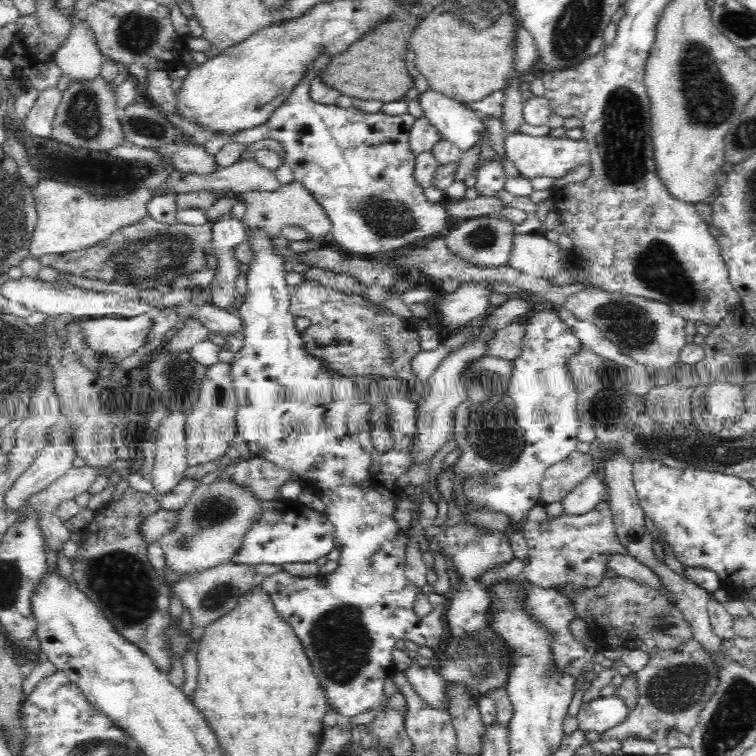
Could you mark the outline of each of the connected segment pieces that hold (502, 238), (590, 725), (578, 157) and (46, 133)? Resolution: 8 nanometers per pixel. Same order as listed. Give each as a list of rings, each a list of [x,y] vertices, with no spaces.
[[[481,216],[458,222],[447,230],[442,236],[447,250],[452,255],[480,268],[496,268],[508,263],[511,252],[512,236],[514,236],[515,225],[506,217],[495,218],[495,216]]]
[[[610,695],[608,698],[601,696],[590,703],[581,704],[576,715],[578,730],[584,734],[587,732],[604,734],[618,724],[623,724],[628,712],[622,699],[614,695]]]
[[[518,131],[505,138],[504,148],[507,158],[516,167],[520,176],[527,179],[532,179],[536,176],[559,179],[566,176],[571,170],[586,166],[591,157],[588,143],[584,138],[574,140],[565,135],[562,137],[551,137],[548,134],[532,136]]]
[[[52,86],[52,88],[40,90],[37,98],[35,106],[27,113],[23,124],[34,136],[50,138],[56,110],[61,102],[62,92],[57,86]]]

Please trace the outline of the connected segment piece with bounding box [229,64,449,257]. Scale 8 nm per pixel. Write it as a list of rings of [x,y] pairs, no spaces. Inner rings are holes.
[[[308,64],[298,84],[266,123],[234,134],[229,139],[244,144],[271,138],[280,140],[282,162],[293,170],[295,180],[324,209],[332,225],[332,240],[354,256],[372,257],[379,253],[394,253],[420,239],[440,234],[449,220],[446,205],[428,202],[424,188],[415,179],[415,154],[409,145],[409,132],[417,119],[409,113],[399,116],[390,116],[381,111],[366,114],[354,106],[338,108],[320,104],[312,100],[309,93],[315,76],[312,65]]]

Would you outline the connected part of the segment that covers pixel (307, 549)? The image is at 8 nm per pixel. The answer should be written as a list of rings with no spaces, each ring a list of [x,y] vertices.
[[[280,501],[264,502],[266,512],[264,512],[262,520],[258,520],[258,524],[254,524],[253,530],[249,532],[248,536],[245,536],[242,550],[238,551],[230,562],[251,566],[262,563],[276,565],[292,562],[317,562],[318,558],[326,556],[335,547],[335,529],[324,513],[316,512],[301,504],[292,513],[280,513],[280,504]]]

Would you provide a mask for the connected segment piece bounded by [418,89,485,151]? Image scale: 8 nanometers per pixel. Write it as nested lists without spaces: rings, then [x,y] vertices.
[[[426,90],[419,97],[425,118],[459,150],[472,148],[483,136],[485,128],[480,113],[436,90]]]

